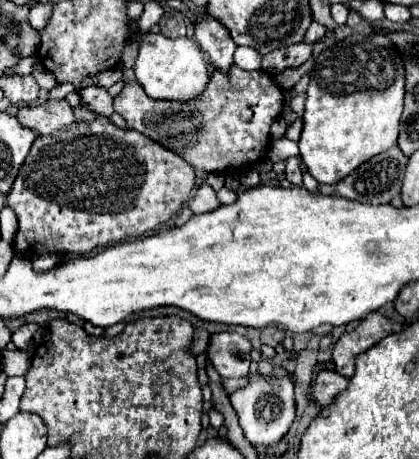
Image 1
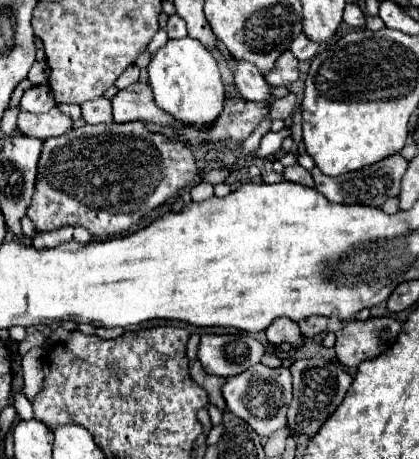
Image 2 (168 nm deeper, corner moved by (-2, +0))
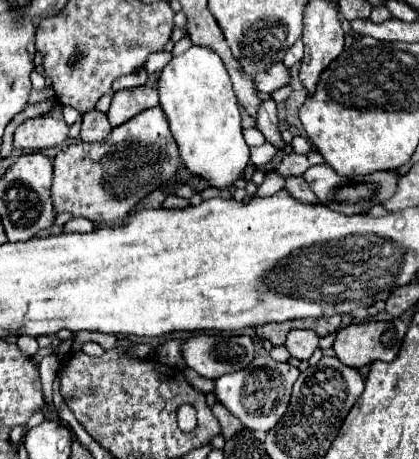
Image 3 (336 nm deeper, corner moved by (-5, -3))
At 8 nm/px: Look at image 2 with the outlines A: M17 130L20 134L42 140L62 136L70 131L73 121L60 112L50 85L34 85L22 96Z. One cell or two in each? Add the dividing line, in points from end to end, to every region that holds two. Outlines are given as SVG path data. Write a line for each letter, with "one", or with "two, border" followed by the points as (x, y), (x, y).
A: two, border (56, 107), (51, 107), (44, 112), (21, 111)

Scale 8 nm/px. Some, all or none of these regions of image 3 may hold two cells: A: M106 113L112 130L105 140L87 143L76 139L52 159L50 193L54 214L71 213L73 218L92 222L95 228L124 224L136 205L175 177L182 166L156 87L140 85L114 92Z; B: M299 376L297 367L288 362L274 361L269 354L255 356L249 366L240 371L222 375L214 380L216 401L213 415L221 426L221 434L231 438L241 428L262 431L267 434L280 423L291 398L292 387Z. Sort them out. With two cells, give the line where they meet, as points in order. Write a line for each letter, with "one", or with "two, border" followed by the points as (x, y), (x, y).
A: two, border (159, 106), (156, 105), (142, 110), (124, 122), (112, 127)
B: two, border (216, 400), (233, 414), (244, 427)

